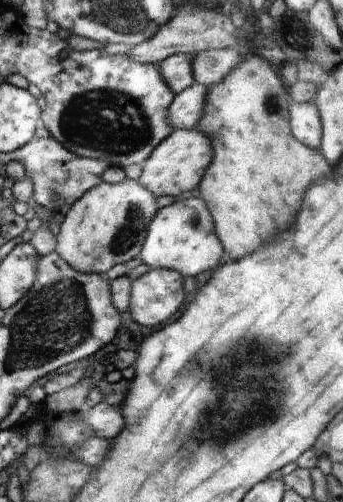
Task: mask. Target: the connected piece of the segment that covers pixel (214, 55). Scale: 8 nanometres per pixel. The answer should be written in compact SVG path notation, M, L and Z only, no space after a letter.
M233 47L196 53L192 55L192 76L199 85L209 87L225 79L241 60L241 53Z

